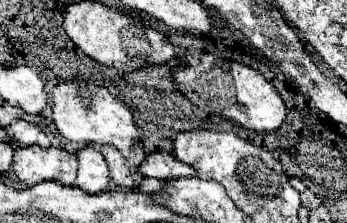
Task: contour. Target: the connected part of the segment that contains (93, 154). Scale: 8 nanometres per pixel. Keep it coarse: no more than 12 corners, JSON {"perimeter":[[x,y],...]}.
{"perimeter":[[94,147],[78,153],[76,185],[100,193],[110,183],[108,163]]}

